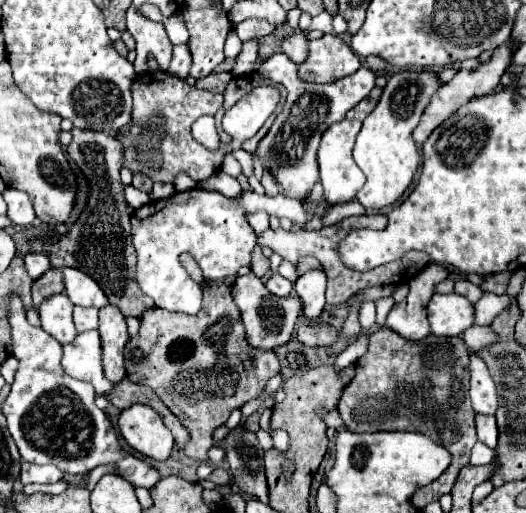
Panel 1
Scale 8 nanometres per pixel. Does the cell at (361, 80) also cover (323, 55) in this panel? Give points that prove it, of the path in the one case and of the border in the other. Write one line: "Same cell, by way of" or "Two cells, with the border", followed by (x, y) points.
Two cells, with the border (297, 64), (297, 74), (300, 79), (307, 82), (318, 82), (319, 84), (331, 83), (342, 77), (353, 75), (362, 65)

